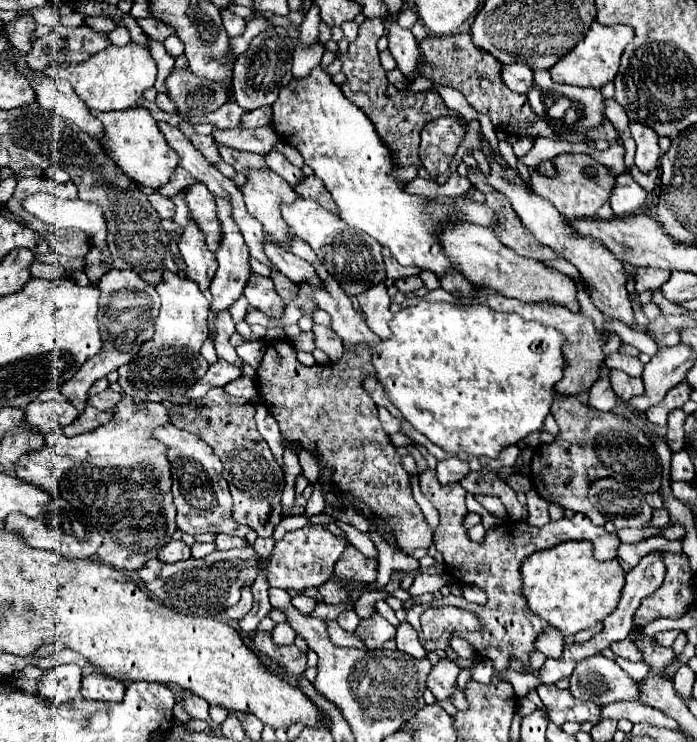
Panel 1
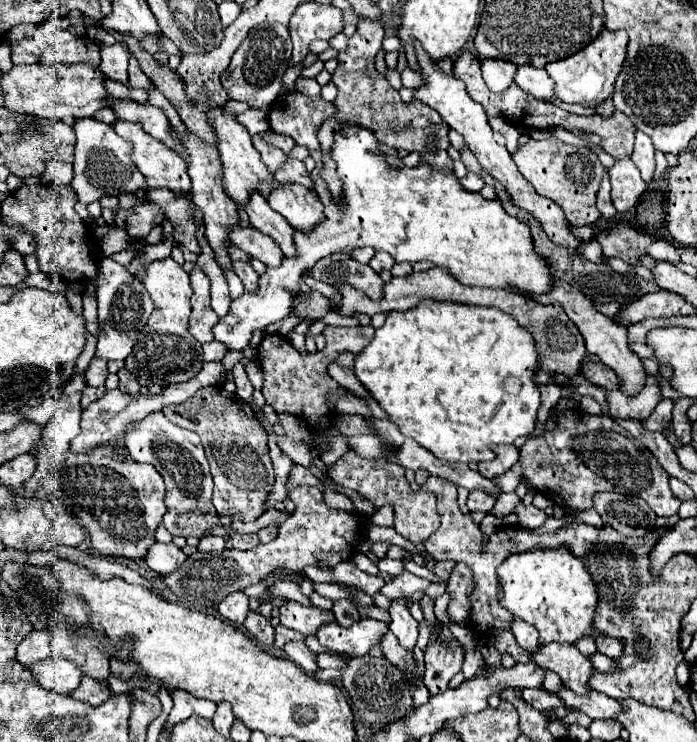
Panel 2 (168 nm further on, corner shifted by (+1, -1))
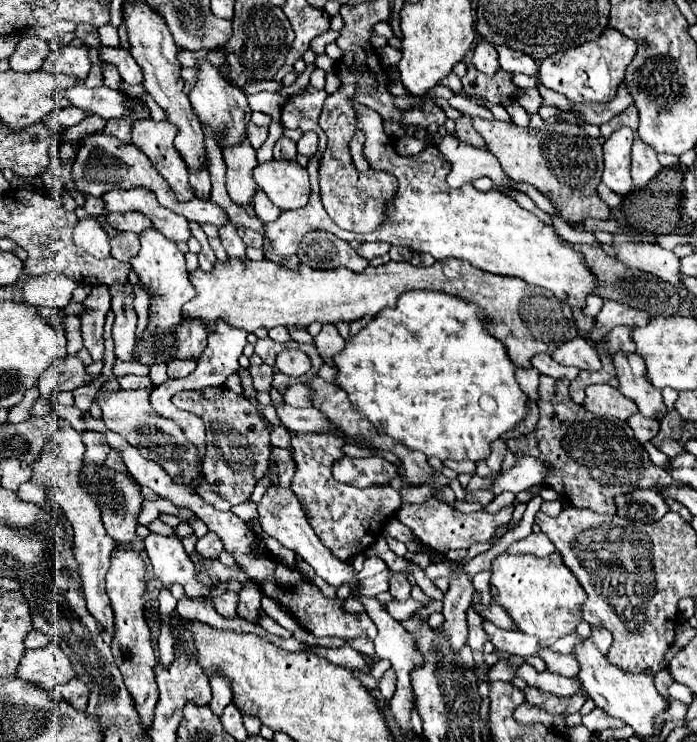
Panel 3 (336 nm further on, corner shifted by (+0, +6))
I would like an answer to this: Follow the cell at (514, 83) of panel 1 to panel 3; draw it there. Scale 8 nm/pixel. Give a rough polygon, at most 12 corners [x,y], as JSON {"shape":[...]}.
{"shape":[[487,41],[477,43],[473,65],[487,75],[499,69],[497,53]]}

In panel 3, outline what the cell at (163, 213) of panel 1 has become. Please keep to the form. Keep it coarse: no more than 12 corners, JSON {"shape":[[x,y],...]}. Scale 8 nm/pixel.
{"shape":[[107,213],[117,231],[141,233],[151,221],[141,213]]}

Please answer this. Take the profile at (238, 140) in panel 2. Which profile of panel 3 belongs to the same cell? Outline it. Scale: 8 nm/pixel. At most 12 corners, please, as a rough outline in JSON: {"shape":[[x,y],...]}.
{"shape":[[199,59],[193,111],[225,145],[245,139],[253,113],[239,87]]}

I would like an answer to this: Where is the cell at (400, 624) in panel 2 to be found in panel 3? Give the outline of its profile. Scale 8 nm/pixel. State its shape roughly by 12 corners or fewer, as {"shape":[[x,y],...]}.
{"shape":[[403,573],[389,575],[389,593],[397,601],[411,597],[411,583]]}

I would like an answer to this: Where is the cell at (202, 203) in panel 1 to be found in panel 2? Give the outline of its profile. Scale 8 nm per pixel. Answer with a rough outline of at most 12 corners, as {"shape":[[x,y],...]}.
{"shape":[[148,190],[174,224],[174,240],[200,254],[192,192]]}

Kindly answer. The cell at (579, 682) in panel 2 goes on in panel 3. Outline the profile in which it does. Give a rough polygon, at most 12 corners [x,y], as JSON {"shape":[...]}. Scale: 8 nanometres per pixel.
{"shape":[[483,621],[495,649],[511,655],[537,655],[539,641],[531,635],[499,629]]}

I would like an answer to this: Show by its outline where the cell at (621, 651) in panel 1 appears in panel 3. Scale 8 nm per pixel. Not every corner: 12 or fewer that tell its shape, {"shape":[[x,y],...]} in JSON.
{"shape":[[591,627],[591,639],[601,653],[607,653],[613,635],[603,627]]}

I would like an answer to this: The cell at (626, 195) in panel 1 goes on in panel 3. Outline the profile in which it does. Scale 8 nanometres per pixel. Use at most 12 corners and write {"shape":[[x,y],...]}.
{"shape":[[623,127],[603,145],[603,183],[627,195],[635,131]]}

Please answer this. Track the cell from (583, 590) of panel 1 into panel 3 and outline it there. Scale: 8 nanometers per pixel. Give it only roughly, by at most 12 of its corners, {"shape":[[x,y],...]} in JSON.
{"shape":[[503,553],[491,599],[541,647],[575,631],[585,593],[557,553]]}

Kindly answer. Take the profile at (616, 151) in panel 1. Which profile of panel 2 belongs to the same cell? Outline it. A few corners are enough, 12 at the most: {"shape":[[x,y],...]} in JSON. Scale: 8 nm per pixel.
{"shape":[[608,174],[598,190],[598,210],[602,218],[612,218],[616,208],[610,200]]}

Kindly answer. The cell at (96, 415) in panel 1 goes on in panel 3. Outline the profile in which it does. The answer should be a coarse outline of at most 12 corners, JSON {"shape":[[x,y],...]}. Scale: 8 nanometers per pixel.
{"shape":[[83,433],[85,463],[101,465],[111,447],[101,433]]}

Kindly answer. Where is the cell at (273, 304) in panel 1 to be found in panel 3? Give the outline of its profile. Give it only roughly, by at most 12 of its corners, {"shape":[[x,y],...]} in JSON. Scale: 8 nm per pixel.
{"shape":[[235,225],[219,227],[229,257],[245,257],[245,245]]}

